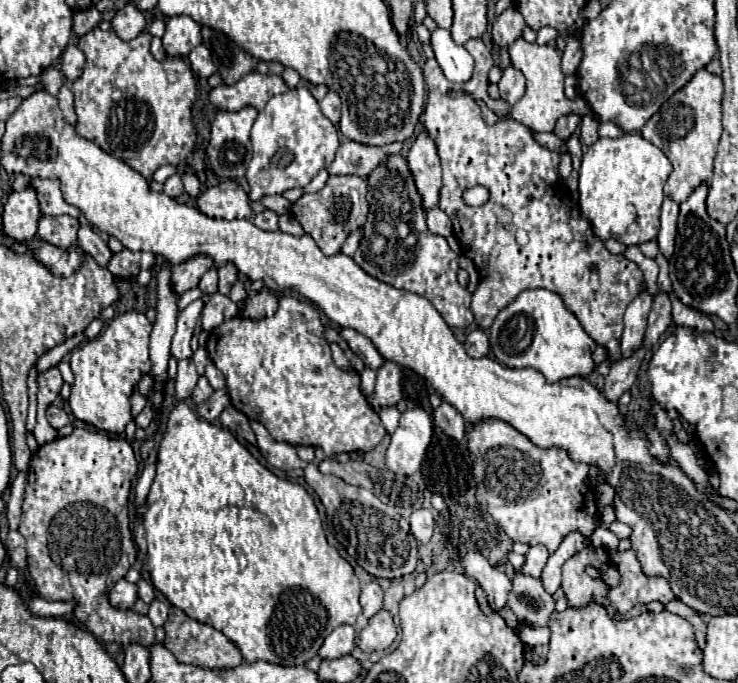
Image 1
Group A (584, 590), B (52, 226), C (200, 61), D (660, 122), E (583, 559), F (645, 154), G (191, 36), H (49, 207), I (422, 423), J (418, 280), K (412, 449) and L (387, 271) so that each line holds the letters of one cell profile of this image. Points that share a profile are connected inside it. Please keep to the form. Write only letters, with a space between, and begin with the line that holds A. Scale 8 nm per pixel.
A E
B
C
D
F
G
H
I K
J L

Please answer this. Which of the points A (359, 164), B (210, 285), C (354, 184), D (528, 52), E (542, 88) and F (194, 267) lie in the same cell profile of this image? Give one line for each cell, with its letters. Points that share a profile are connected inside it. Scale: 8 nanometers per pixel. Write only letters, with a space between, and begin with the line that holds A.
A
B
C
D E
F

